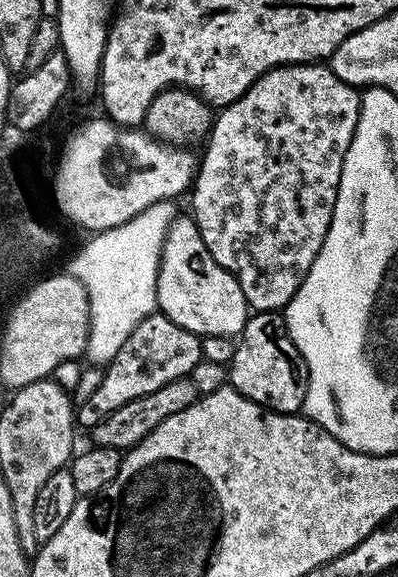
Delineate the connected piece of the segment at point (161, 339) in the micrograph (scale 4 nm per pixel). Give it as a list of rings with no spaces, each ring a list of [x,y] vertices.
[[[152,313],[130,331],[126,343],[118,350],[118,355],[103,366],[102,384],[94,390],[94,395],[86,399],[86,403],[78,406],[74,413],[77,426],[91,427],[97,425],[106,415],[114,415],[118,407],[138,399],[138,395],[150,395],[150,391],[158,391],[158,387],[170,383],[173,379],[182,379],[194,371],[196,364],[204,356],[200,346],[201,338],[186,331],[186,327],[178,327],[165,313]]]

